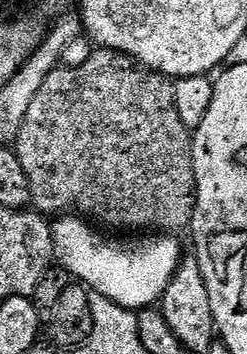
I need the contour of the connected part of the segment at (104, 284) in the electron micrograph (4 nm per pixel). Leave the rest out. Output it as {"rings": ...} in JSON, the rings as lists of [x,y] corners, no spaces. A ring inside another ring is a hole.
{"rings":[[[61,216],[52,223],[53,248],[60,265],[64,266],[78,283],[84,284],[90,291],[96,292],[102,298],[109,298],[126,308],[149,306],[152,302],[154,305],[175,276],[181,262],[183,246],[177,239],[180,237],[169,232],[161,232],[156,236],[146,237],[149,239],[143,242],[108,242],[103,235],[96,234],[92,228],[94,229],[81,216]]]}

